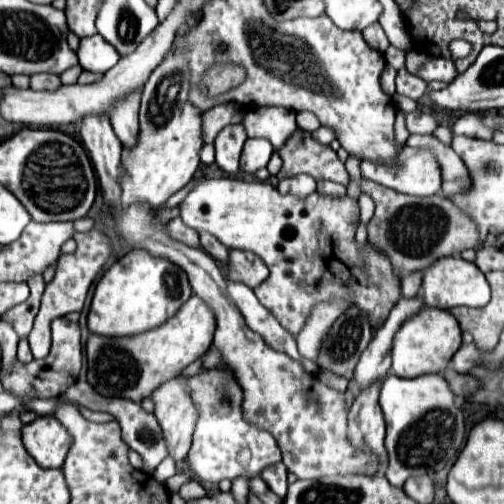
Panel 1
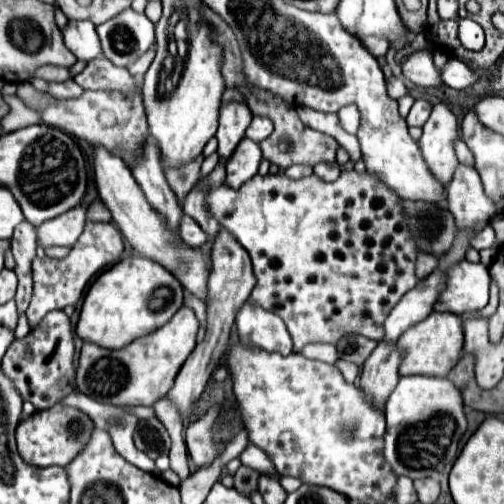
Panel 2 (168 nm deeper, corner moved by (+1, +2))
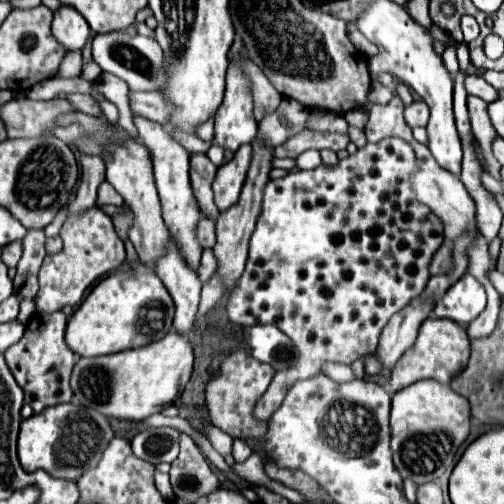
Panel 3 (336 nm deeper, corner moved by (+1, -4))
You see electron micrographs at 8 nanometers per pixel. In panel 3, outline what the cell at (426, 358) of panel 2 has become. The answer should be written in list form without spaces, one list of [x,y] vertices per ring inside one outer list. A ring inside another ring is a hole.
[[[427,318],[419,328],[419,336],[415,344],[399,358],[399,364],[391,368],[389,388],[391,392],[399,392],[411,386],[413,382],[419,382],[425,378],[433,378],[443,384],[449,384],[459,372],[463,372],[463,368],[467,366],[467,360],[469,360],[469,336],[465,328],[451,320]]]

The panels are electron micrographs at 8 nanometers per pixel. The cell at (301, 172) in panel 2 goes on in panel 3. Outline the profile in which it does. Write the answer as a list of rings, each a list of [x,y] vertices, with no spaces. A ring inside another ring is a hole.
[[[307,150],[307,152],[303,152],[303,154],[297,158],[297,168],[299,168],[299,170],[311,170],[311,168],[317,168],[319,164],[321,164],[319,150]]]

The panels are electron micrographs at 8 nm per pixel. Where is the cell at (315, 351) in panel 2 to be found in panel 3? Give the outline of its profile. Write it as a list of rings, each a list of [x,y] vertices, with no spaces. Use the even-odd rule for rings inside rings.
[[[325,364],[323,366],[323,374],[327,374],[335,382],[355,380],[355,374],[353,374],[351,366],[345,366],[345,364]]]

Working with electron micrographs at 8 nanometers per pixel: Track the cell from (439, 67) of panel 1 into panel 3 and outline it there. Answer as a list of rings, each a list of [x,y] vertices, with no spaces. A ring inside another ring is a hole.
[[[467,76],[465,78],[465,88],[467,88],[469,94],[479,96],[485,102],[495,102],[499,98],[497,90],[491,84],[487,84],[483,78],[479,78],[479,76]]]

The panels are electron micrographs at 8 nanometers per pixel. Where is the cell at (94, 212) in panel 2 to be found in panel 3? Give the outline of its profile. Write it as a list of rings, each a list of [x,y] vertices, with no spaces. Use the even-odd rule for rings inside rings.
[[[103,182],[99,186],[99,198],[97,198],[97,204],[103,206],[103,204],[115,204],[115,206],[121,206],[123,204],[123,198],[119,196],[119,192],[115,192],[115,188],[109,184],[109,182]]]

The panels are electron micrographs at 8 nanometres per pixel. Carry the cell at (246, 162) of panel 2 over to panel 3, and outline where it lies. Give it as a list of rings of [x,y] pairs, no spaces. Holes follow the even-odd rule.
[[[243,144],[225,166],[219,166],[213,184],[213,194],[215,204],[221,212],[231,208],[239,200],[239,192],[249,170],[249,162],[251,162],[251,144]]]

